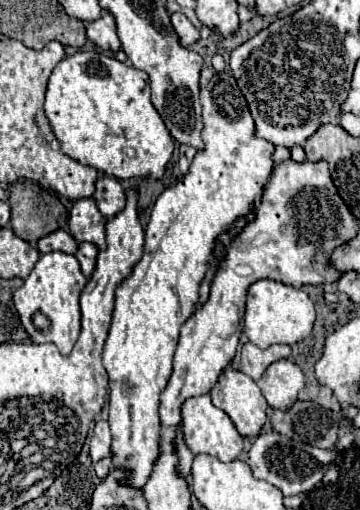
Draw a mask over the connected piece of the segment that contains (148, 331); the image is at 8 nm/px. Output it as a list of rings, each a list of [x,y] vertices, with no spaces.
[[[215,72],[211,82],[201,90],[203,104],[203,152],[197,154],[187,172],[187,176],[179,178],[179,182],[161,192],[157,198],[153,212],[149,216],[149,224],[145,230],[145,248],[143,258],[135,264],[131,276],[115,290],[115,310],[113,322],[109,330],[109,338],[103,350],[103,366],[109,374],[109,426],[113,432],[113,464],[115,468],[129,468],[129,480],[123,484],[143,488],[153,464],[159,456],[159,394],[165,390],[167,380],[171,376],[173,352],[179,340],[179,328],[193,314],[195,302],[199,298],[199,284],[209,268],[213,258],[215,240],[221,232],[229,230],[231,224],[251,210],[255,198],[261,196],[265,182],[273,172],[273,150],[275,146],[263,144],[263,140],[255,138],[255,124],[249,114],[247,102],[229,72]]]

